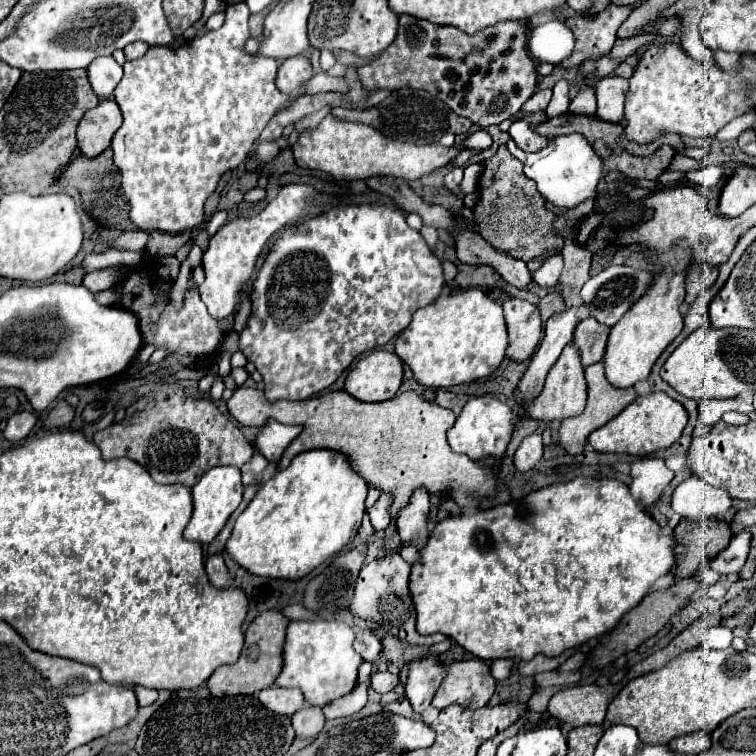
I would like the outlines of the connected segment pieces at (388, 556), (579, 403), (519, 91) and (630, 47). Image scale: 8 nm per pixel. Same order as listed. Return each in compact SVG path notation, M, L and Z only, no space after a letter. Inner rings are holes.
M385 547L385 555L377 557L369 563L365 563L359 571L359 577L353 585L353 595L347 605L347 611L353 617L359 617L363 621L375 623L383 633L393 635L399 641L405 641L409 645L435 645L445 639L445 635L419 635L415 629L415 605L413 599L407 591L409 587L409 575L411 575L411 565L399 557L399 553L391 547ZM401 591L401 593L397 593Z
M569 343L559 355L559 359L553 363L553 367L549 369L541 393L531 403L523 405L527 415L541 421L561 421L571 415L579 415L585 409L585 401L587 401L587 381L583 377L583 371L585 367L581 365L581 353L573 343Z
M413 15L399 17L399 33L393 45L389 45L377 59L359 67L361 81L369 91L387 87L387 89L401 89L413 87L431 93L433 97L445 101L455 113L469 117L473 123L481 127L499 125L505 119L513 117L523 103L535 93L537 85L537 71L535 63L527 51L527 29L519 21L501 21L487 29L477 31L475 35L467 35L457 27L449 25L435 25L425 19Z
M639 35L639 37L631 37L631 39L617 39L615 47L611 49L611 57L617 61L625 61L627 57L631 57L641 45L647 45L655 39L655 35Z

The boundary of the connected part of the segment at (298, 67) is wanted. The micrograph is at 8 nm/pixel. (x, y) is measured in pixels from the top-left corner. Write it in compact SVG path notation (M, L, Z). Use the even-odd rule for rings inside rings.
M297 55L293 59L285 59L279 67L279 73L277 73L277 89L287 93L291 97L291 101L301 95L301 83L311 79L315 73L313 73L313 67L309 63L309 59L305 55Z

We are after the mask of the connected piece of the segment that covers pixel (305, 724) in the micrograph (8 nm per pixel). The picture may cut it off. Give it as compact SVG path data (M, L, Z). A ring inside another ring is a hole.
M303 707L299 709L293 717L291 717L291 725L295 729L295 737L299 739L309 739L309 737L317 737L317 733L321 733L323 725L325 725L325 715L321 711L321 707Z

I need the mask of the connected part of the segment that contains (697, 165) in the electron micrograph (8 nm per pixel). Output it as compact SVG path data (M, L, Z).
M675 155L675 159L669 165L669 169L679 169L679 171L695 171L695 169L701 169L701 167L703 167L701 161L691 159L687 155Z

